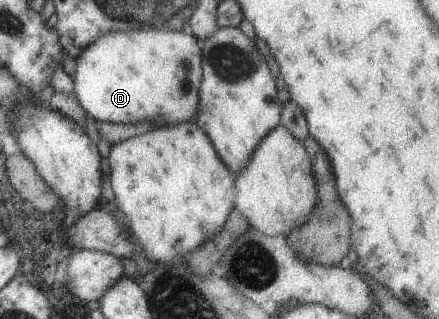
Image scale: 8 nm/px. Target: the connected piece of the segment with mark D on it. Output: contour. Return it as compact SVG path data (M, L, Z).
M147 26L136 30L113 30L95 38L73 60L72 93L85 115L97 122L125 126L137 122L161 122L164 126L175 126L179 122L193 121L195 117L202 76L201 50L199 42L187 29Z

